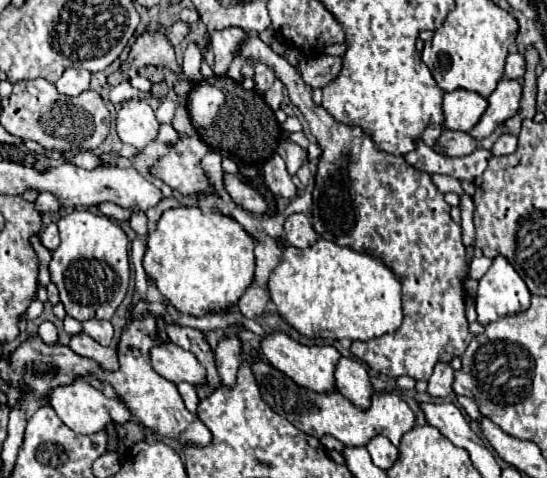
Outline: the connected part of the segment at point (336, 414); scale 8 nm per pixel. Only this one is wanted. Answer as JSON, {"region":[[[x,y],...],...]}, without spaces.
{"region":[[[253,362],[253,372],[263,392],[263,398],[269,402],[269,406],[281,416],[285,416],[293,426],[297,426],[299,430],[315,438],[323,434],[331,434],[345,446],[365,446],[373,436],[383,434],[391,440],[393,446],[399,446],[401,436],[409,432],[415,424],[415,412],[395,392],[375,390],[371,396],[373,404],[367,410],[361,410],[353,402],[349,402],[345,396],[341,396],[339,392],[319,394],[319,392],[297,386],[291,378],[287,378],[285,374],[281,374],[267,362]]]}

